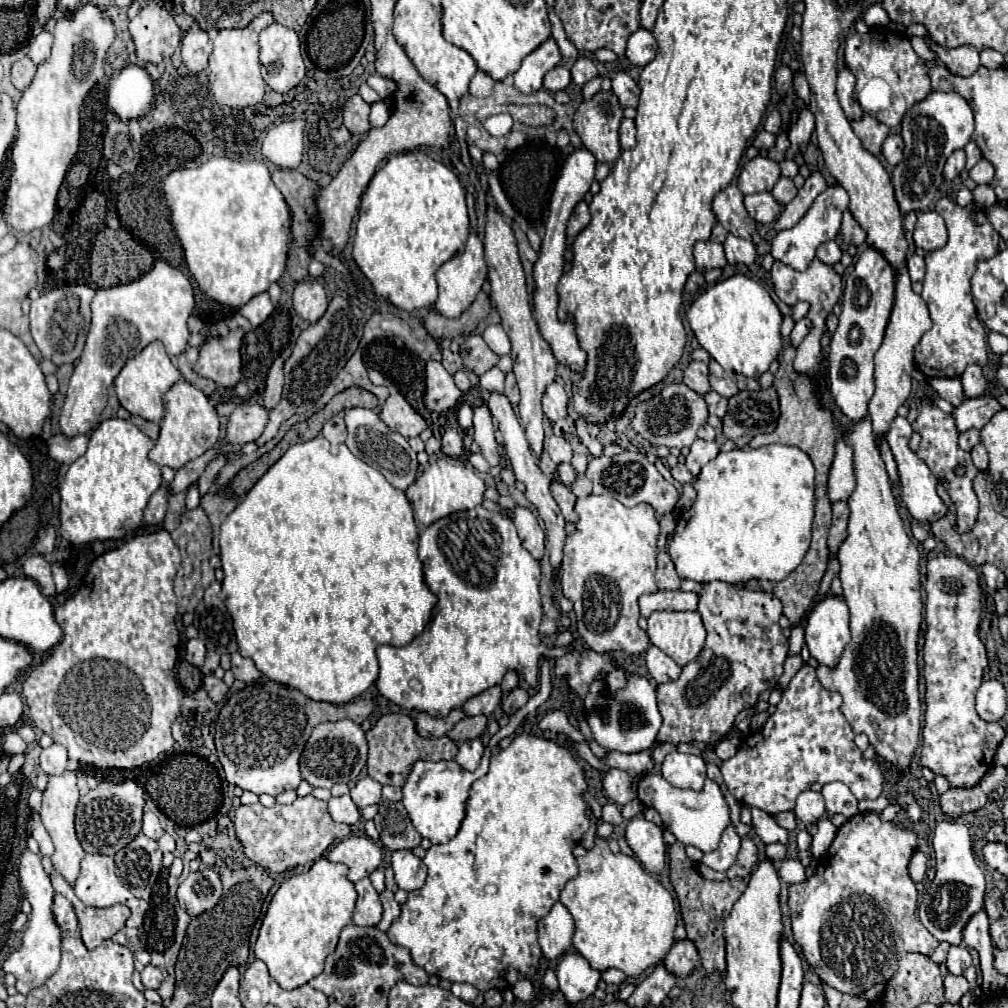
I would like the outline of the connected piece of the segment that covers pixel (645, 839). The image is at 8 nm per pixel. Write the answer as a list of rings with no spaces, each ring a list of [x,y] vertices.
[[[634,817],[626,827],[626,841],[650,873],[660,873],[665,867],[666,844],[662,827],[644,817]]]

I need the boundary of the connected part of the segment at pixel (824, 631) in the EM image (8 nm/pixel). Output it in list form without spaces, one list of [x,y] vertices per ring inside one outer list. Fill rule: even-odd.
[[[828,595],[826,599],[820,599],[812,605],[808,619],[806,619],[806,645],[810,649],[810,655],[826,667],[836,667],[840,661],[840,655],[844,647],[850,643],[850,619],[848,619],[848,607],[842,597]]]

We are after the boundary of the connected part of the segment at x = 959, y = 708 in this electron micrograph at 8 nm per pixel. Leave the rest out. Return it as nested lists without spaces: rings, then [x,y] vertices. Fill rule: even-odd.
[[[934,557],[928,561],[926,577],[926,713],[920,761],[936,775],[944,775],[950,787],[976,787],[994,767],[996,749],[1006,737],[1000,723],[982,721],[974,709],[974,697],[988,667],[986,649],[978,637],[982,611],[978,573],[960,557]]]

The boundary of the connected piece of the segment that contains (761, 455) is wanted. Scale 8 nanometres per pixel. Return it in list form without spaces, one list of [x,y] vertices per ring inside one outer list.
[[[766,445],[760,449],[732,449],[728,453],[718,453],[716,459],[706,463],[694,481],[694,489],[698,491],[698,497],[688,513],[688,523],[678,523],[674,529],[674,535],[668,543],[668,553],[676,565],[680,579],[694,579],[698,583],[708,581],[726,581],[726,583],[746,583],[750,579],[768,579],[768,581],[782,581],[798,563],[802,563],[808,547],[810,547],[810,533],[812,533],[812,519],[814,519],[814,465],[810,457],[792,445]]]

